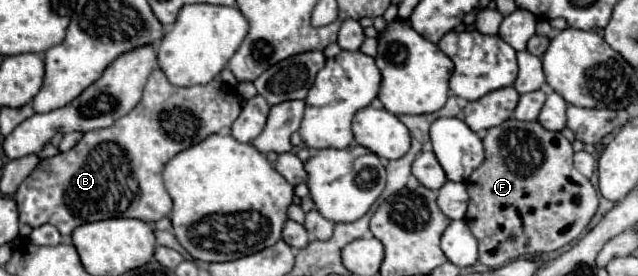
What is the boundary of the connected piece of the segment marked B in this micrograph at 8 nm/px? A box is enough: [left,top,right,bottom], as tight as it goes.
[16,69,242,237]

